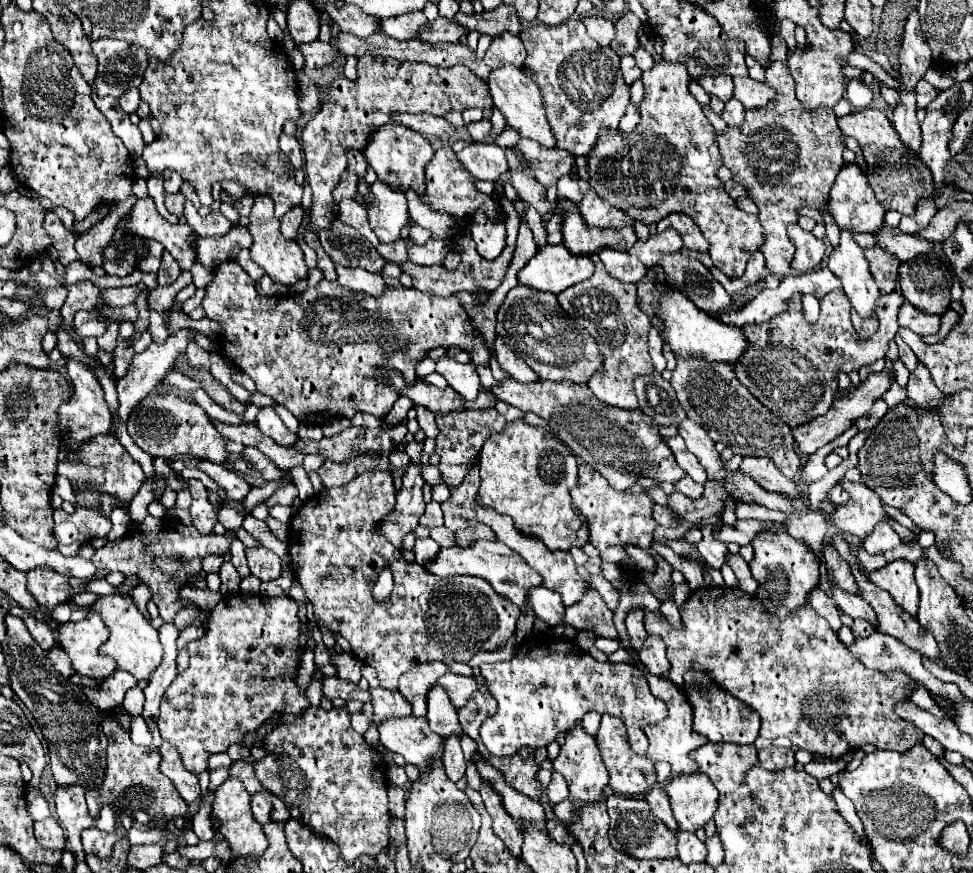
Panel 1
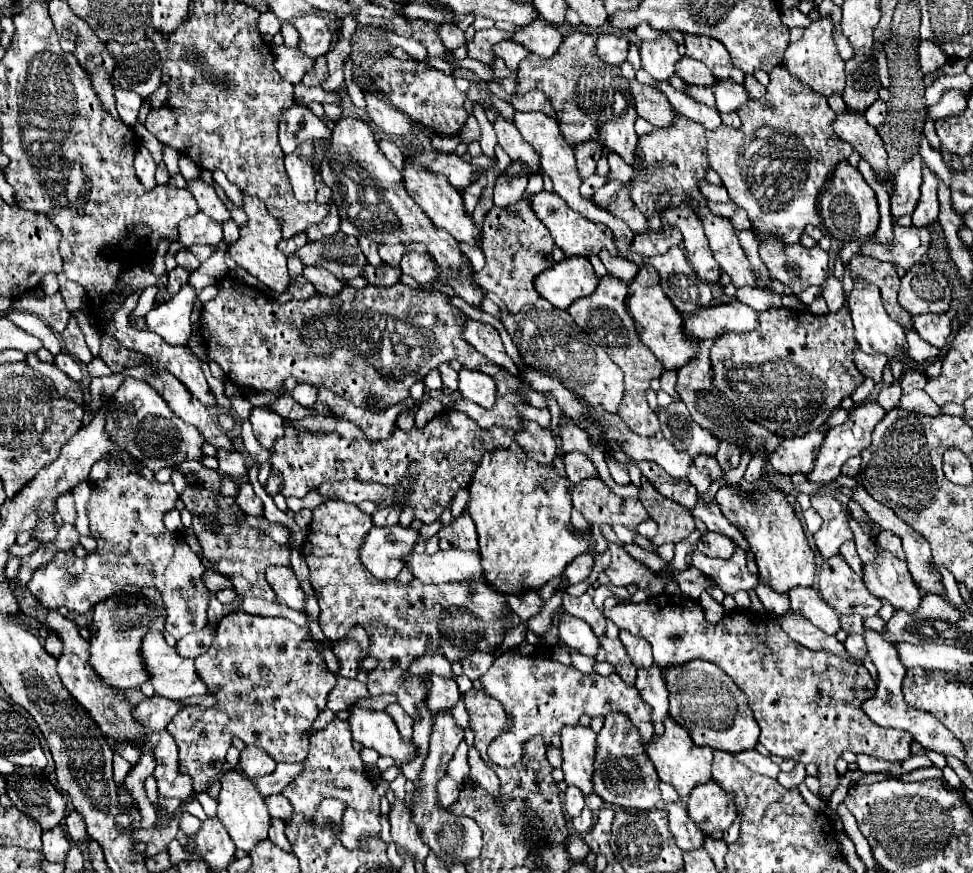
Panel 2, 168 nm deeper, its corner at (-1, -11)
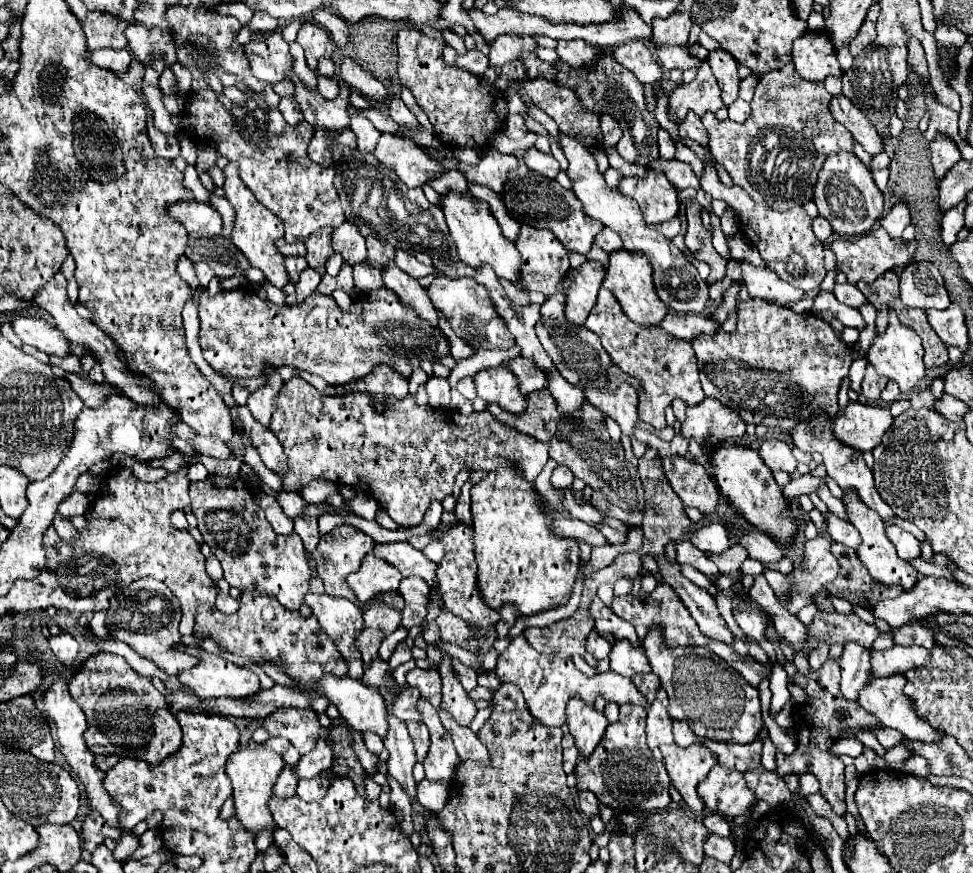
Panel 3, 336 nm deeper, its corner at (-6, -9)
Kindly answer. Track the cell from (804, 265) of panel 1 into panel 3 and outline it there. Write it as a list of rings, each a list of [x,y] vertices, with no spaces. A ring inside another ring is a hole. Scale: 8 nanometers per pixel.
[[[704,164],[704,172],[700,176],[700,188],[706,194],[710,194],[712,198],[720,198],[720,200],[728,202],[736,210],[744,236],[750,238],[750,242],[758,248],[758,252],[766,260],[766,264],[784,282],[790,282],[792,286],[802,288],[802,290],[814,290],[816,286],[820,286],[820,282],[826,276],[824,244],[814,236],[812,220],[806,214],[802,214],[802,212],[806,212],[804,206],[794,206],[794,210],[786,212],[770,210],[768,206],[762,206],[762,204],[754,202],[748,194],[744,194],[744,190],[740,186],[736,186],[736,184],[724,186],[718,180],[716,170],[708,164]]]

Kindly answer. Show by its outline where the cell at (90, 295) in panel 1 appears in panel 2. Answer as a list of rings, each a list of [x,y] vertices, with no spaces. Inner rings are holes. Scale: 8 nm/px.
[[[71,316],[67,328],[63,330],[61,336],[63,336],[64,345],[71,356],[77,356],[85,364],[89,364],[92,361],[94,357],[85,342],[85,336],[83,336],[75,316]]]

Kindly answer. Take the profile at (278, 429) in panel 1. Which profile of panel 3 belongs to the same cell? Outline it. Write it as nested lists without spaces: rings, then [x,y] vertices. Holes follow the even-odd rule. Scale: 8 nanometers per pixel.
[[[266,366],[266,384],[260,386],[258,390],[254,390],[250,396],[248,396],[248,402],[246,406],[250,408],[250,412],[254,414],[254,418],[262,424],[262,426],[268,426],[270,424],[270,418],[272,418],[272,410],[274,410],[274,396],[278,394],[278,390],[282,388],[284,380],[280,378],[280,374],[272,372],[272,368]]]

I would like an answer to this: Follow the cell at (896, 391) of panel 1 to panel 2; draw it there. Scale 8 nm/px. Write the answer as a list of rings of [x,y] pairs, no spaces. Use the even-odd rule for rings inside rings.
[[[913,390],[909,394],[903,394],[897,408],[901,408],[901,410],[913,410],[913,412],[929,414],[929,416],[937,416],[939,414],[939,406],[927,396],[925,390]]]

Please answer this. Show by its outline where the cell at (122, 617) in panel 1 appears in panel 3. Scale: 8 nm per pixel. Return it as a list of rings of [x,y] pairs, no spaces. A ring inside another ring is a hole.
[[[184,648],[184,650],[196,654],[200,658],[200,664],[194,666],[192,670],[180,672],[178,678],[182,684],[190,686],[200,698],[250,698],[260,692],[260,680],[252,670],[242,668],[242,666],[238,666],[230,660],[224,660],[216,654],[208,654],[200,648]]]

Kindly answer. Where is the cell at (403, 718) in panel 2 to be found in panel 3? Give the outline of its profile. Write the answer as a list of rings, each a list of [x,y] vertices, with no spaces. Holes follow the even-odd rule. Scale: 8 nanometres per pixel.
[[[406,722],[406,726],[408,726],[408,732],[410,732],[412,742],[414,742],[417,762],[422,763],[427,757],[428,748],[430,748],[428,728],[422,722]]]

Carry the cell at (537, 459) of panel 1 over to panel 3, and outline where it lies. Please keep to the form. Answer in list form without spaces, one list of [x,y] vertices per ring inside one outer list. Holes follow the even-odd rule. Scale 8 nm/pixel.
[[[504,462],[498,470],[488,472],[486,478],[472,486],[472,542],[474,562],[478,566],[476,580],[484,604],[492,610],[500,610],[504,604],[512,604],[522,616],[530,616],[544,610],[552,610],[570,600],[570,592],[580,566],[578,542],[570,538],[556,538],[548,530],[538,496],[540,494],[534,490],[534,486],[528,480],[524,480],[520,472],[516,472],[516,466],[512,462]]]

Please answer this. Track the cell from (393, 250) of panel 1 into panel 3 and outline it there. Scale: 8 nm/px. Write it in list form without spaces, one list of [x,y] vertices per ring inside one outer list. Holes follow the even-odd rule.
[[[356,264],[354,266],[354,284],[362,290],[362,292],[370,292],[370,290],[378,290],[384,286],[382,274],[380,270],[372,268],[370,264]]]

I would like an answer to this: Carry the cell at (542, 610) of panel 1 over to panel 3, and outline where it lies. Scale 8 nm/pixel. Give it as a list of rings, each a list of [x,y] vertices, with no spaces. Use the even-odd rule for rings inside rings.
[[[592,630],[590,636],[588,636],[588,640],[586,640],[586,650],[588,650],[596,660],[604,660],[604,658],[608,658],[608,654],[610,654],[610,650],[612,650],[612,644],[610,644],[606,638],[602,638],[596,630]]]

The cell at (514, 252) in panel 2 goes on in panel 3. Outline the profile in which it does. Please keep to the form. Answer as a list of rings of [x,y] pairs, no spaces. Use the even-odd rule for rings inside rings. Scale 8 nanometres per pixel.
[[[522,226],[516,248],[522,256],[522,284],[547,298],[554,294],[558,280],[570,268],[568,250],[554,238],[554,234],[550,234],[550,230],[532,226]]]

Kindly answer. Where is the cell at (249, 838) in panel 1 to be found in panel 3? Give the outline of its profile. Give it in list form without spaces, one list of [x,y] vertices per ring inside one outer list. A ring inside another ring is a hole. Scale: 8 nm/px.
[[[242,748],[236,750],[226,764],[226,774],[232,780],[234,786],[234,806],[236,806],[236,818],[242,822],[246,830],[252,834],[258,834],[262,830],[270,830],[272,826],[272,814],[268,810],[268,800],[272,798],[272,786],[284,768],[284,760],[280,754],[268,748]]]

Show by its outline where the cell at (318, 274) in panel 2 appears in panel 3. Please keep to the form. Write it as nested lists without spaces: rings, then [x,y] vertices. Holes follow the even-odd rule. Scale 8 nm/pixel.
[[[306,268],[306,270],[302,270],[300,272],[300,278],[298,278],[298,282],[296,282],[296,302],[300,304],[306,296],[310,296],[316,288],[318,288],[318,284],[320,284],[320,274],[316,272],[316,270],[312,270],[312,268]]]

